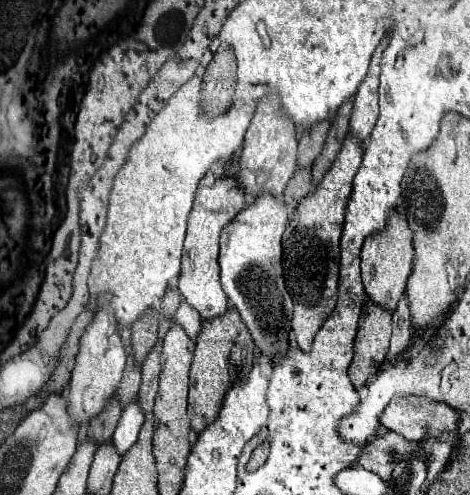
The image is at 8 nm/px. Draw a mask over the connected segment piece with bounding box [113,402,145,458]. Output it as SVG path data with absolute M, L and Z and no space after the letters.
M137 402L129 404L129 408L123 410L121 414L121 420L117 424L117 430L113 434L113 446L117 450L117 454L123 458L129 448L137 442L137 436L139 436L139 430L143 426L143 412L141 408L137 408Z

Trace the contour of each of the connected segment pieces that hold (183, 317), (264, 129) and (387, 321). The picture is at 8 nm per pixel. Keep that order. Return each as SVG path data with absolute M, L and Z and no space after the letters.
M181 302L173 320L187 332L189 338L197 338L197 334L201 332L201 318L197 316L197 310L189 308L189 304L185 304L185 302Z
M275 96L263 98L255 110L251 126L247 128L245 144L239 160L239 166L241 166L239 180L245 188L245 194L251 194L253 198L257 198L267 192L281 198L289 178L297 170L295 156L297 156L297 132L293 124L289 124L289 120L281 114L279 102Z
M365 300L359 330L355 338L355 356L349 366L349 378L355 388L363 388L375 376L387 358L391 340L391 314Z

